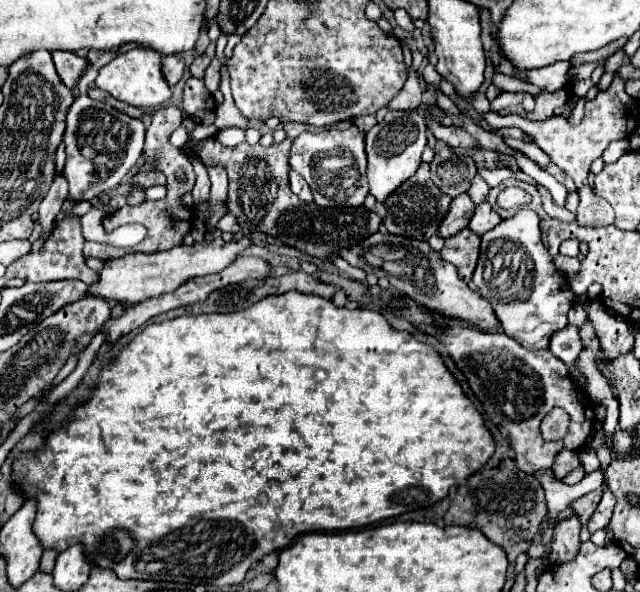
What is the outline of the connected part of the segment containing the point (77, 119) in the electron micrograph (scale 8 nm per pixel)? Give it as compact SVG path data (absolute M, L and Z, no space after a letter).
M106 51L96 65L88 67L84 77L78 81L78 99L68 109L66 115L66 131L64 131L64 145L66 145L66 165L64 177L70 187L70 197L74 203L90 201L104 193L110 193L120 181L130 173L130 169L138 163L144 147L144 125L140 119L132 119L108 103L96 101L88 97L88 83L96 79L96 73L108 64L118 52Z

